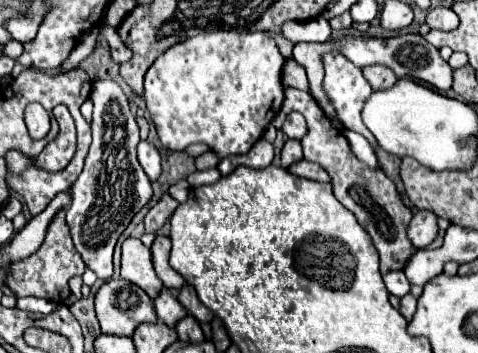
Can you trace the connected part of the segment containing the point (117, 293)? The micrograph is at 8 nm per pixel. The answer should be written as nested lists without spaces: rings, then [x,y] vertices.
[[[109,280],[97,290],[95,312],[101,332],[115,336],[131,336],[139,324],[157,322],[153,300],[125,280]]]

